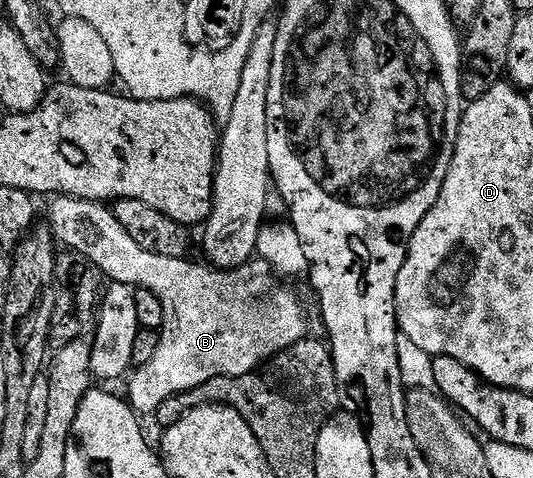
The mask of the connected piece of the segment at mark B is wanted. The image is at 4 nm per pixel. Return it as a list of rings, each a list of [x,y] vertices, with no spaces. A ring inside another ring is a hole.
[[[60,195],[54,196],[50,201],[53,202],[49,205],[47,223],[54,238],[60,244],[62,241],[66,250],[72,251],[78,257],[85,257],[110,282],[146,289],[159,299],[159,303],[163,303],[165,322],[159,330],[159,351],[155,351],[151,363],[136,366],[128,378],[127,400],[138,414],[156,414],[163,399],[171,399],[171,395],[191,391],[216,377],[238,377],[254,373],[287,347],[306,340],[305,309],[301,306],[300,299],[285,286],[288,284],[273,272],[268,262],[253,259],[237,269],[222,272],[205,263],[196,265],[193,259],[155,255],[155,251],[143,251],[143,247],[139,247],[139,243],[135,243],[135,239],[131,239],[131,235],[123,231],[119,219],[115,219],[108,204]]]

